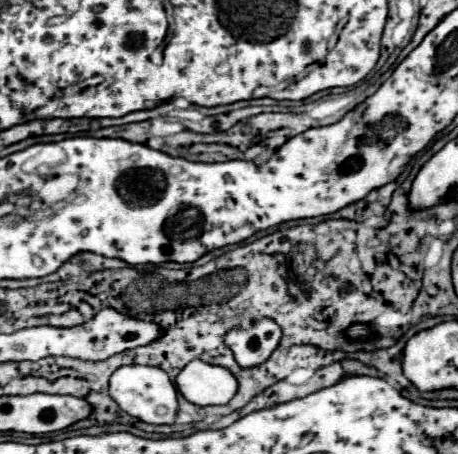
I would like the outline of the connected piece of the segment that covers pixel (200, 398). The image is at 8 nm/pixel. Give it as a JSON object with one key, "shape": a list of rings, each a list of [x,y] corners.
{"shape":[[[191,360],[175,384],[185,400],[197,406],[227,404],[238,390],[238,382],[227,368],[209,366],[202,360]]]}

